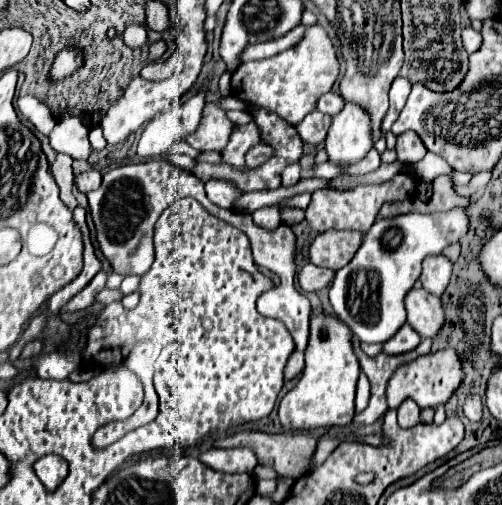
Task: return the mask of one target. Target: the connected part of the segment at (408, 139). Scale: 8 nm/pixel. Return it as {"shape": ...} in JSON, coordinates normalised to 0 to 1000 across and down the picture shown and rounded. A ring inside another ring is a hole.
{"shape":[[[805,261],[801,269],[793,269],[789,305],[805,329],[825,329],[829,321],[837,321],[849,309],[849,293],[837,281],[837,273],[829,269],[829,261]]]}

